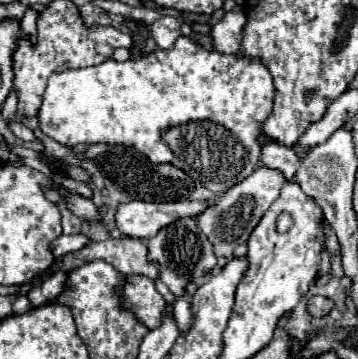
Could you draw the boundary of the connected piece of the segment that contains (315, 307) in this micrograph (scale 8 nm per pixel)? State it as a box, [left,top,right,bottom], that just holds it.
[307,296,333,318]

